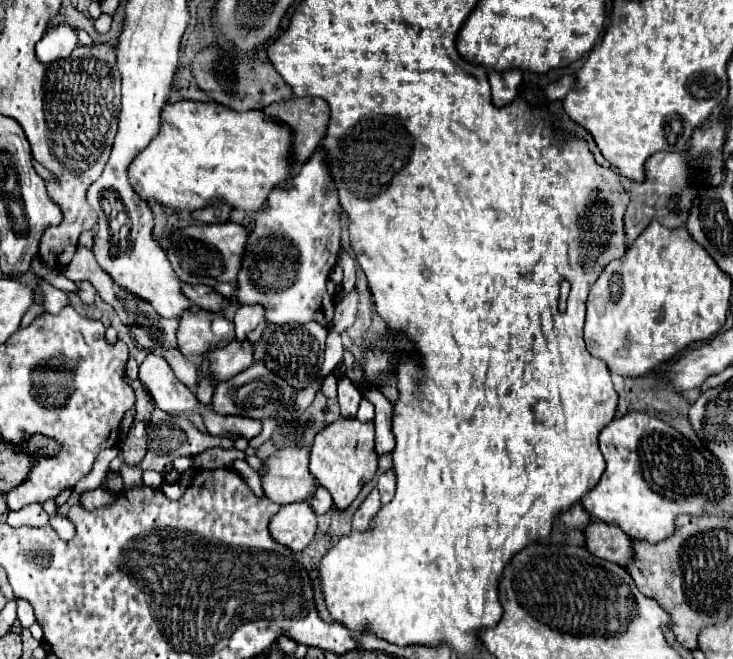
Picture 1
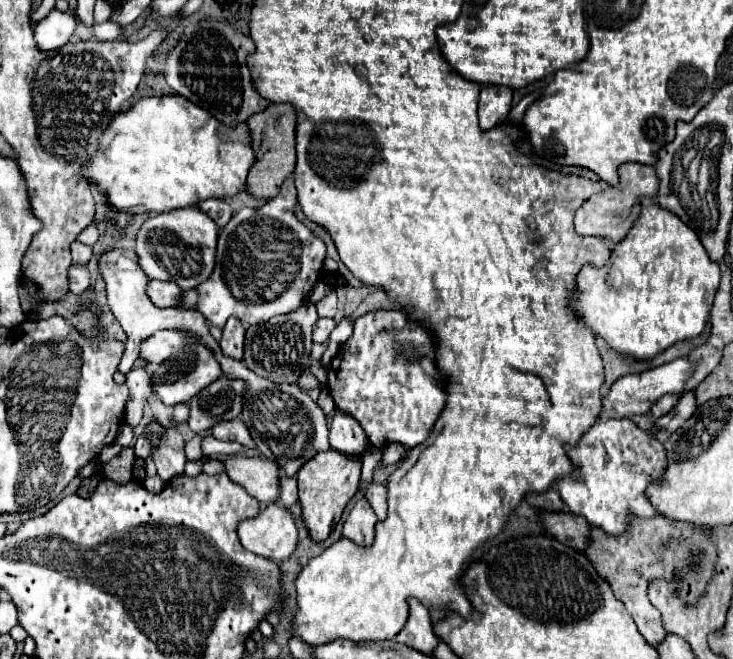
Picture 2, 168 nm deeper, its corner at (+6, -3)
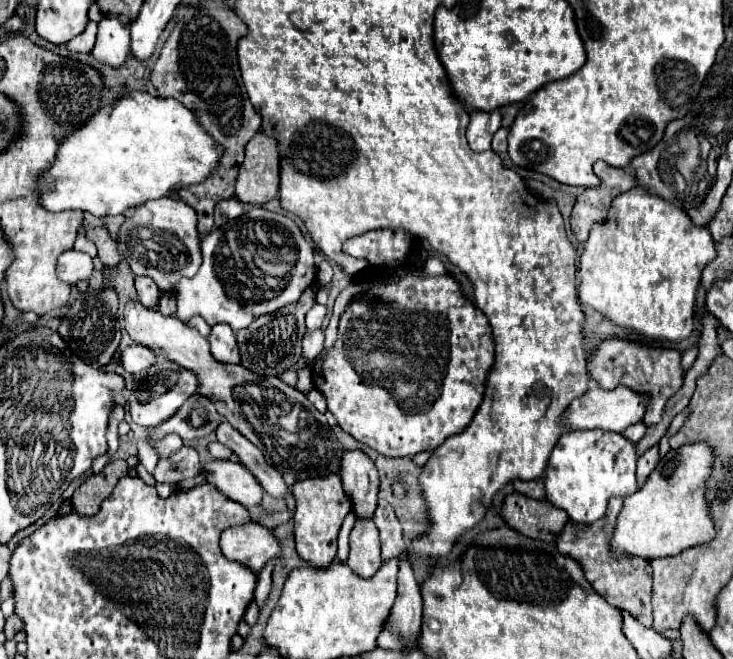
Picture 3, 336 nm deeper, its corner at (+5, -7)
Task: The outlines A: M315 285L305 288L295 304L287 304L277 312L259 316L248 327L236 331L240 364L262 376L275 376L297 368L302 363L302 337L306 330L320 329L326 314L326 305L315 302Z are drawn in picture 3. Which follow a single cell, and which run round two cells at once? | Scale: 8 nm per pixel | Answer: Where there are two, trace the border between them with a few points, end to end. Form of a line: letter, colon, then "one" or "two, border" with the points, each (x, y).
A: two, border (316, 302), (305, 313), (306, 329)

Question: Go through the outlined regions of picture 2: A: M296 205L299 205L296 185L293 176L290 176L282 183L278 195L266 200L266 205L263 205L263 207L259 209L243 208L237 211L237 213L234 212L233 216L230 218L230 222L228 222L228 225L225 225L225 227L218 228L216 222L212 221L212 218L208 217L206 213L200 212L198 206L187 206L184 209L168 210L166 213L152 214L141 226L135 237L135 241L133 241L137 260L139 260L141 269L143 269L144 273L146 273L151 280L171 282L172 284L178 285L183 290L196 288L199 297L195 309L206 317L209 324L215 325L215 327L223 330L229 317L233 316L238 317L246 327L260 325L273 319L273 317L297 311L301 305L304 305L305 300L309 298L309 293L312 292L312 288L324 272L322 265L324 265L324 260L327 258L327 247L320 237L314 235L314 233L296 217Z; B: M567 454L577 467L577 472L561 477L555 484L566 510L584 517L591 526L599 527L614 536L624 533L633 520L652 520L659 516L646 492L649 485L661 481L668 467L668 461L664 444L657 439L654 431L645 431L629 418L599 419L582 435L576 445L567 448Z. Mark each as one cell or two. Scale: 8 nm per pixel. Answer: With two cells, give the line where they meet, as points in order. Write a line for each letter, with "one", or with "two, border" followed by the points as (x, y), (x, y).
A: two, border (219, 228), (216, 237), (216, 254), (212, 272), (196, 288)
B: one

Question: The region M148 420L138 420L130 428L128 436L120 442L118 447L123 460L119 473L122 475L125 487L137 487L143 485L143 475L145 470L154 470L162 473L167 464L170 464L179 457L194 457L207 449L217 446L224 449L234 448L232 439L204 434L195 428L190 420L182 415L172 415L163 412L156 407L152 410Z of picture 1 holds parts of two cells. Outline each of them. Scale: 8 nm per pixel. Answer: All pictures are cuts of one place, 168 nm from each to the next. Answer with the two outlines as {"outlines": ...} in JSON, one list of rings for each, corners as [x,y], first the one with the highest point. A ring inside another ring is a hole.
{"outlines":[[[[156,407],[152,410],[149,419],[147,420],[147,452],[142,462],[136,465],[128,466],[122,462],[119,468],[119,473],[122,475],[125,487],[137,487],[143,485],[143,475],[145,470],[154,470],[162,473],[167,464],[170,464],[179,457],[194,457],[201,454],[207,449],[216,448],[217,446],[224,449],[234,448],[232,439],[218,436],[211,436],[210,433],[204,434],[195,428],[190,420],[182,415],[172,415],[169,412],[163,412]]],[[[138,420],[130,428],[128,436],[118,447],[123,463],[128,466],[140,464],[147,452],[147,420]]]]}

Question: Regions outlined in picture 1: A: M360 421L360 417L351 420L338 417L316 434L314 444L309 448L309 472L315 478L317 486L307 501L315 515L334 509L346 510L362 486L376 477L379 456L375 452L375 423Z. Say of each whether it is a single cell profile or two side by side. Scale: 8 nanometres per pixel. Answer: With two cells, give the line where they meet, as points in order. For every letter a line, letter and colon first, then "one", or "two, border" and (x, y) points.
A: two, border (317, 485), (321, 485), (329, 493), (333, 509)

